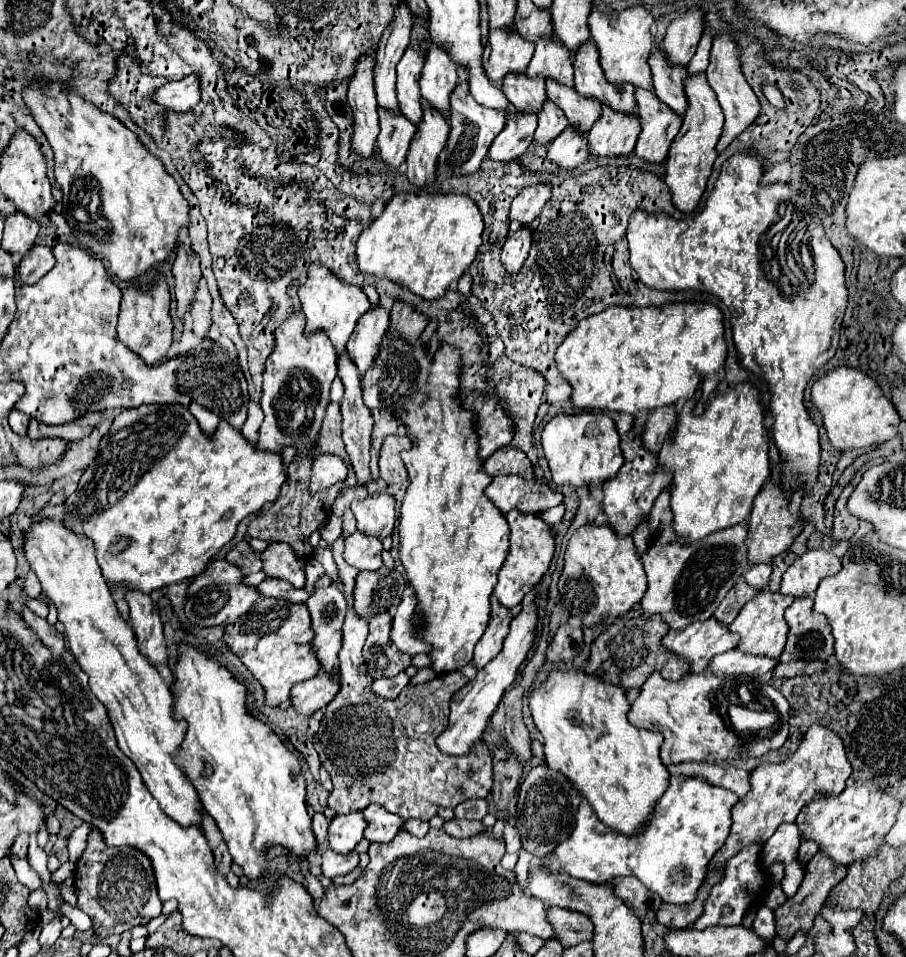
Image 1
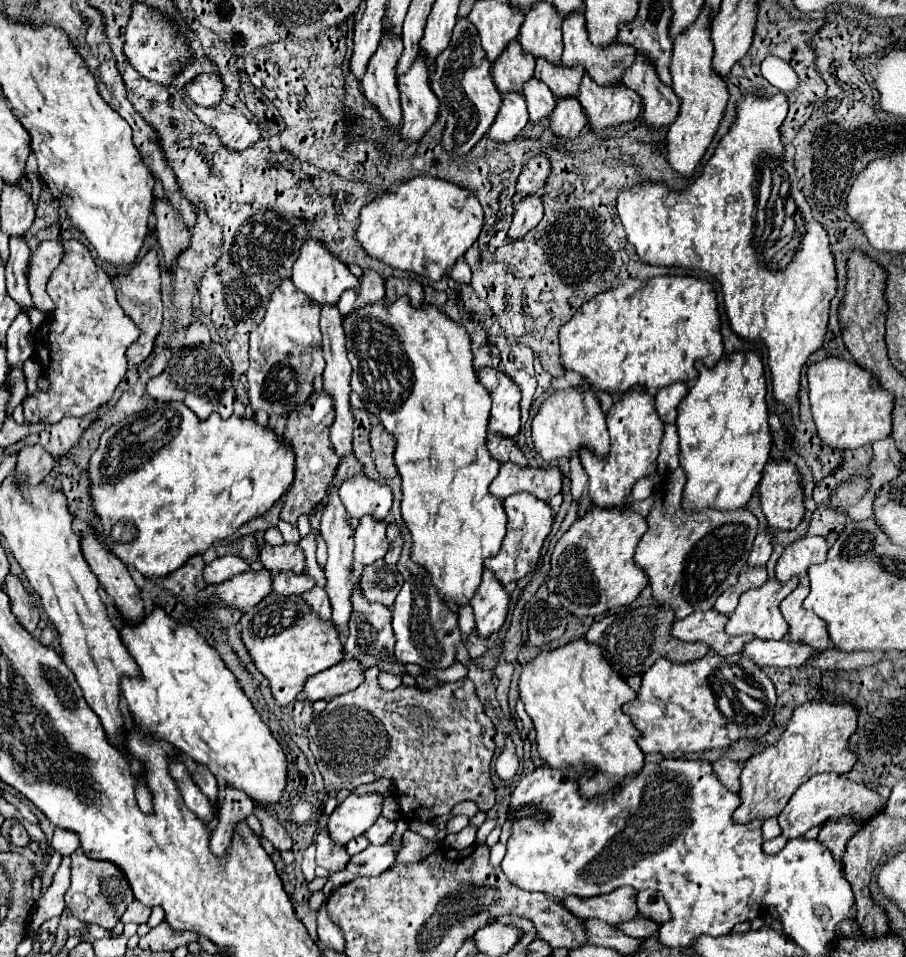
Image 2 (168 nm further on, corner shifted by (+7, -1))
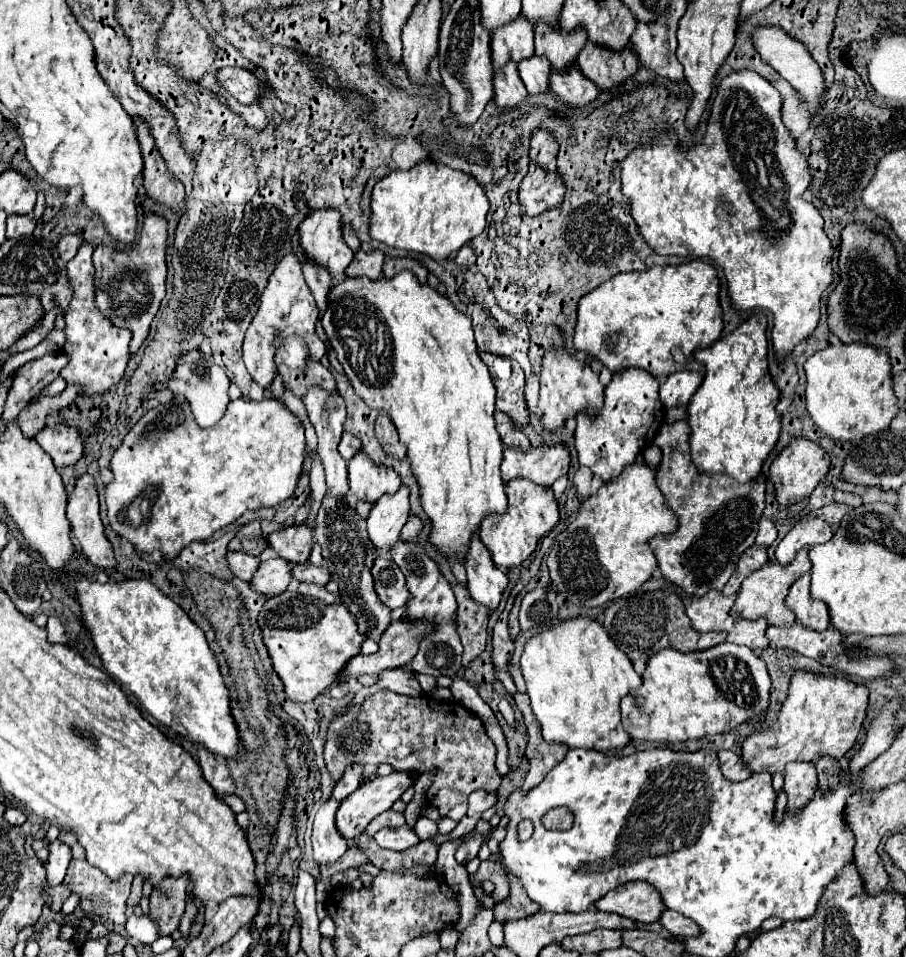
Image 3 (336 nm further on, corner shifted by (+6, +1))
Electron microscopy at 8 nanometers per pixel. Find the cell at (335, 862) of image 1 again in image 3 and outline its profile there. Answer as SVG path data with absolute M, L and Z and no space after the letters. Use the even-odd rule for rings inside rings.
M330 798L326 804L322 804L322 808L316 814L312 848L314 848L314 860L318 864L334 864L348 850L346 838L334 826L334 814L338 810L338 804L340 802Z

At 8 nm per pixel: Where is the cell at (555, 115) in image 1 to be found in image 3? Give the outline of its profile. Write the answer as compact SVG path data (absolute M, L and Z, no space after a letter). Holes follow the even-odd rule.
M532 56L532 58L528 58L528 62L520 62L518 70L520 70L520 78L522 78L528 94L536 96L536 94L548 92L550 72L552 72L548 62L544 62L542 58Z

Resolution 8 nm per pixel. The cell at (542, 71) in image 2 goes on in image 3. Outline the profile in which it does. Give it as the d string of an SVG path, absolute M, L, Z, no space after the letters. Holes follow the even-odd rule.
M536 26L536 56L542 56L550 62L554 72L568 72L580 50L586 44L586 34L582 30L576 30L572 34L562 34L560 28L548 30L548 26Z

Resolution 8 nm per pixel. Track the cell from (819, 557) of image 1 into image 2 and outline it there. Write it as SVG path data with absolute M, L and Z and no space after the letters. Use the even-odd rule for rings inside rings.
M803 536L791 542L775 566L775 576L779 582L787 582L791 576L805 578L811 564L821 564L827 558L825 536Z

